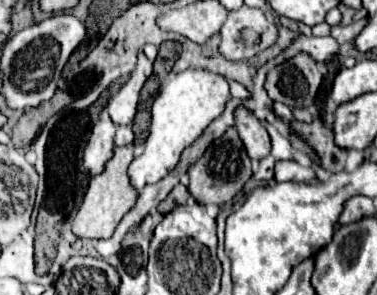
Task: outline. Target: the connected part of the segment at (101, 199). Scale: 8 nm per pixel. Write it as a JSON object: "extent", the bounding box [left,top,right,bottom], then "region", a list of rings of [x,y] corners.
{"extent":[73,146,139,238],"region":[[[117,146],[113,158],[107,162],[103,174],[91,178],[87,194],[77,210],[77,214],[73,216],[73,234],[79,238],[111,238],[117,224],[121,222],[121,218],[135,206],[139,192],[131,186],[129,176],[127,176],[127,168],[135,158],[134,146]]]}

